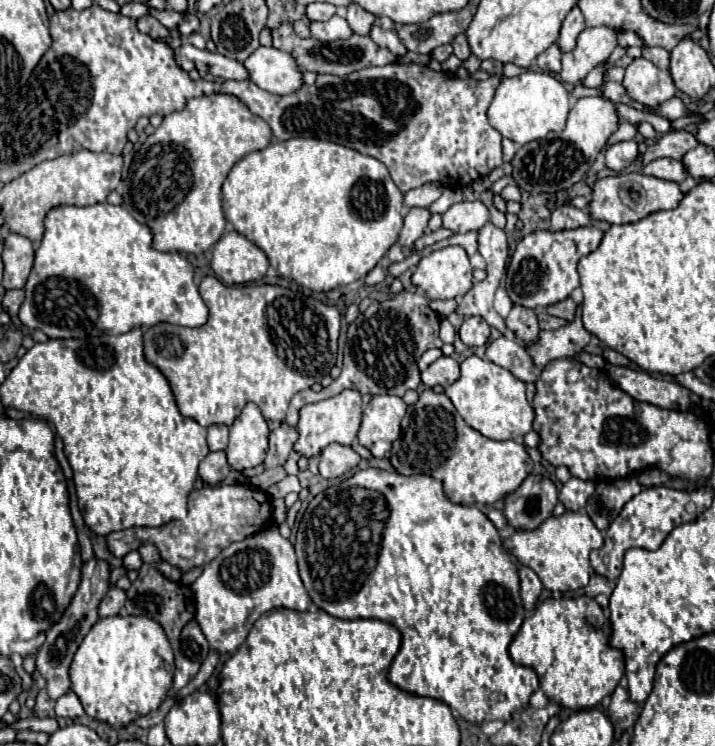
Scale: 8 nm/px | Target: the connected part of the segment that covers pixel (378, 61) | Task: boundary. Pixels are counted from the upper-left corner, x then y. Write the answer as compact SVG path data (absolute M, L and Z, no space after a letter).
M282 22L272 30L272 46L290 54L300 72L316 72L316 74L334 74L334 76L348 76L354 70L362 70L366 66L386 66L394 62L394 54L386 48L380 48L370 36L354 34L348 40L336 40L336 42L320 42L314 38L300 38L290 22Z

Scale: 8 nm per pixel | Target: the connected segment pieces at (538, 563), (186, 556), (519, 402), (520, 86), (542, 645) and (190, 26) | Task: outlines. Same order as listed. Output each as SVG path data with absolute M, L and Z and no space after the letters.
M564 512L562 516L550 516L534 530L514 530L514 534L502 540L502 546L516 556L516 560L536 570L544 588L550 592L578 590L588 584L590 578L590 552L604 542L602 532L584 512Z
M220 484L202 490L192 490L188 498L188 516L184 520L174 520L158 528L134 526L120 532L108 534L108 548L114 556L122 558L130 550L138 550L140 544L152 542L160 548L160 556L172 566L188 572L194 566L204 566L212 562L224 548L232 542L240 542L258 530L266 528L272 520L272 506L266 492L252 488L248 484Z
M478 356L466 358L460 364L460 372L462 376L446 388L446 396L468 426L492 440L520 440L532 430L534 410L524 394L526 384L512 376L512 372Z
M524 70L520 76L502 78L494 92L492 104L488 106L488 122L504 136L516 144L532 142L544 138L548 132L560 132L566 126L566 116L570 110L570 94L560 80L546 72Z
M548 598L522 622L508 646L508 654L514 664L534 668L540 690L550 702L570 710L584 710L610 696L624 676L624 656L608 644L610 634L610 620L594 598L584 598L582 602L574 598Z
M184 12L182 14L182 22L178 24L178 32L182 36L190 36L192 32L198 30L198 26L200 26L200 20L198 20L196 12Z

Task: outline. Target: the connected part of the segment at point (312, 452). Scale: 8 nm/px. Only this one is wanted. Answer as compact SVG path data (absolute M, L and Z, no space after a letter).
M344 390L338 396L326 398L322 402L316 404L306 404L300 410L300 422L298 422L298 430L300 430L300 438L294 446L296 452L300 452L302 456L316 456L320 454L320 450L332 442L344 444L348 446L360 428L360 418L362 418L362 394L358 390Z

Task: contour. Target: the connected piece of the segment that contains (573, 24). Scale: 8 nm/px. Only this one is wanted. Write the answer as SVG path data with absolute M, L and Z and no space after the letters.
M574 6L568 16L564 18L562 22L562 28L560 28L560 38L558 38L558 46L562 52L568 52L572 50L572 46L576 46L576 36L580 34L580 30L584 30L586 24L584 24L584 16L580 12L578 6Z

